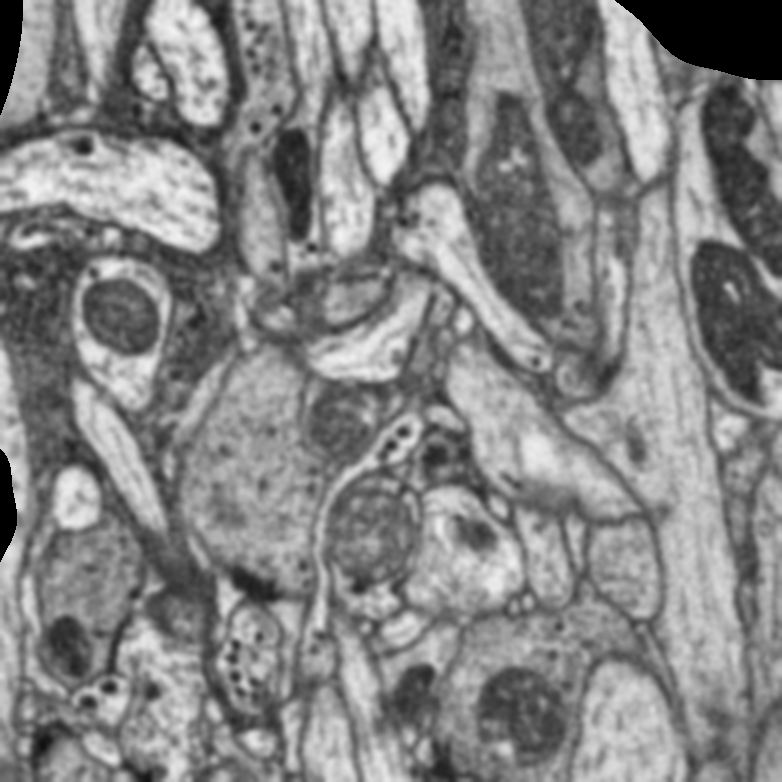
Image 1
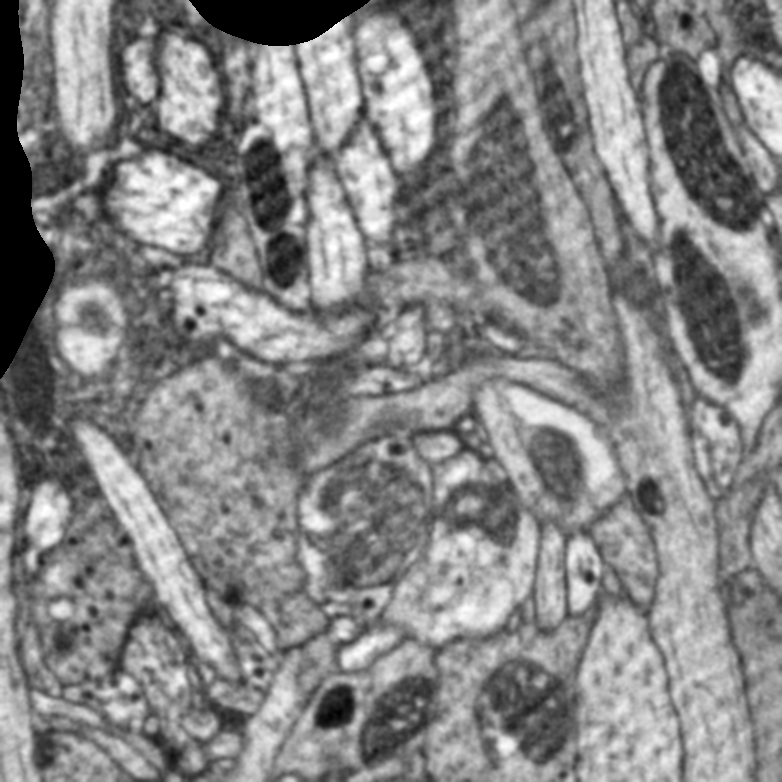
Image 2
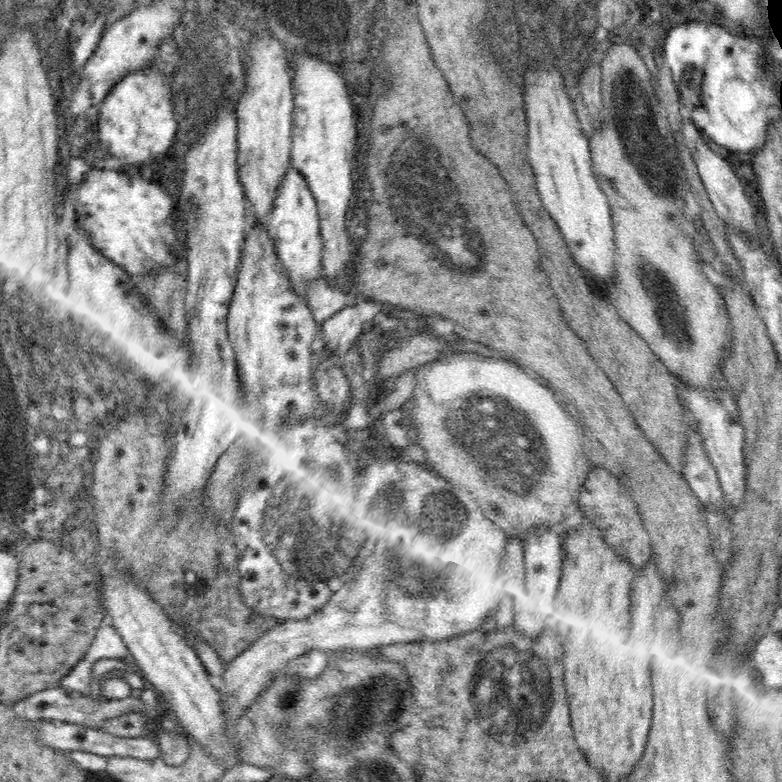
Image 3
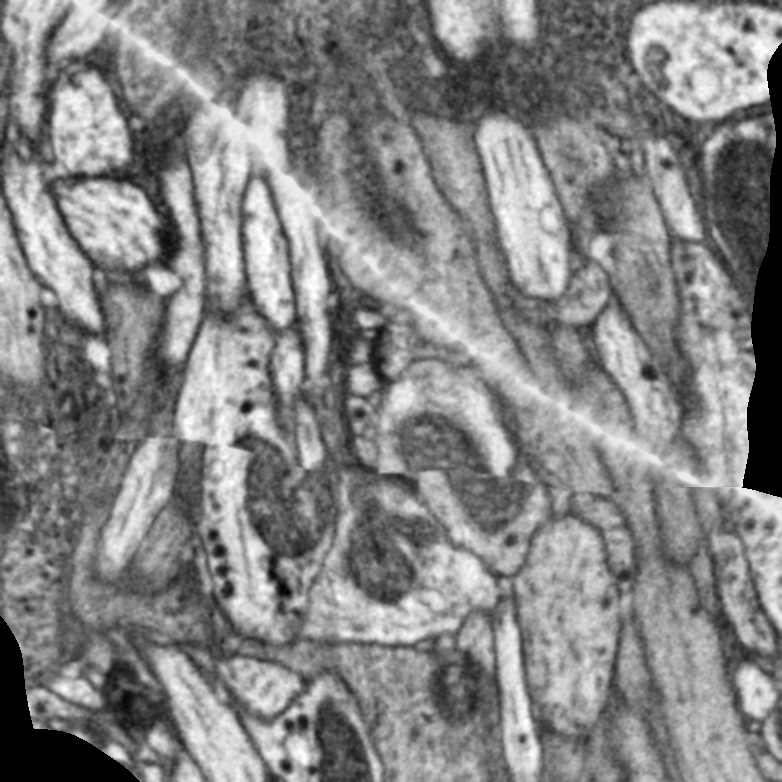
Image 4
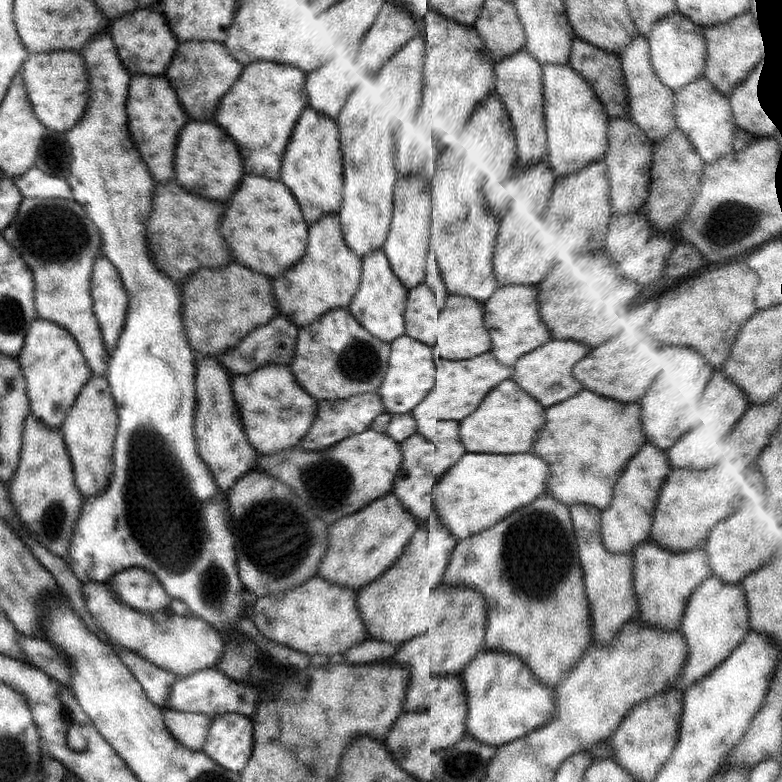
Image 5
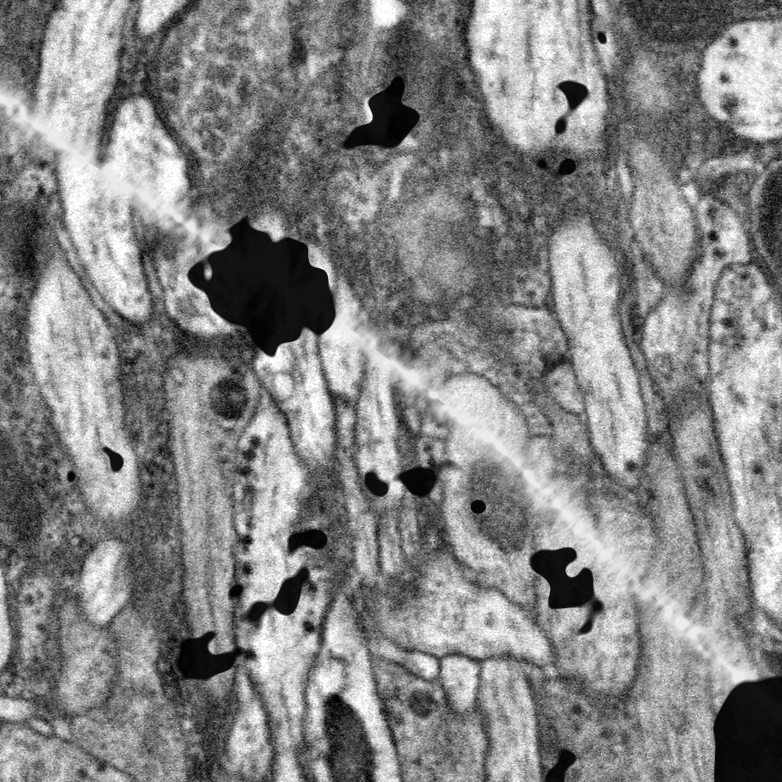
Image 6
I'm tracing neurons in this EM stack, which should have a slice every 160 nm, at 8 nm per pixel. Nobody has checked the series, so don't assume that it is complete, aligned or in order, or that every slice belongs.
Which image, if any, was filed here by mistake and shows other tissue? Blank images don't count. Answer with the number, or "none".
5

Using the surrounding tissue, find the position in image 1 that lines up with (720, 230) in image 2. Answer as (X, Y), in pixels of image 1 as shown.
(748, 260)

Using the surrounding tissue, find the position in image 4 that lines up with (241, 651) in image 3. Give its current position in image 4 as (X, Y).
(237, 646)

